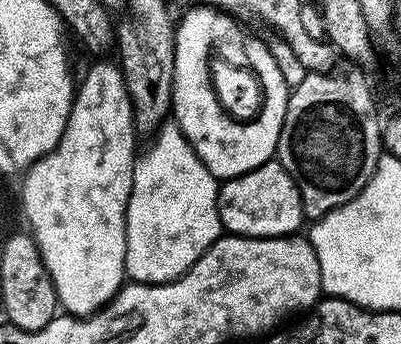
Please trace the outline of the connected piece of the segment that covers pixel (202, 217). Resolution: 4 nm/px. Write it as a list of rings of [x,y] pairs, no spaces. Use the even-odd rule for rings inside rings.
[[[166,124],[152,135],[150,142],[153,143],[146,150],[144,147],[133,168],[133,187],[125,213],[125,273],[133,282],[160,284],[187,274],[222,237],[223,229],[217,211],[218,179],[189,147],[180,128],[175,124]]]

